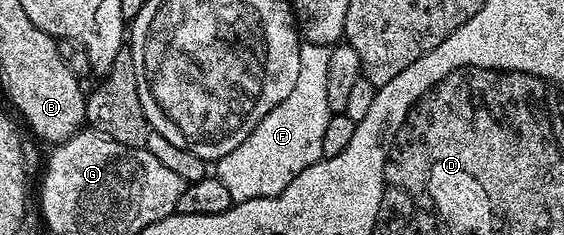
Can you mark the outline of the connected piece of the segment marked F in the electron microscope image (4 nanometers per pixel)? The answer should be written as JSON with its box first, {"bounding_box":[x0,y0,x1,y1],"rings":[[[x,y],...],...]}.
{"bounding_box":[214,44,331,202],"rings":[[[301,44],[298,55],[298,83],[294,83],[294,91],[270,111],[230,151],[230,155],[221,157],[215,162],[214,175],[230,191],[232,202],[277,197],[306,167],[324,157],[322,151],[322,134],[326,132],[326,123],[330,116],[326,99],[326,67],[330,63],[331,48],[327,45]]]}

